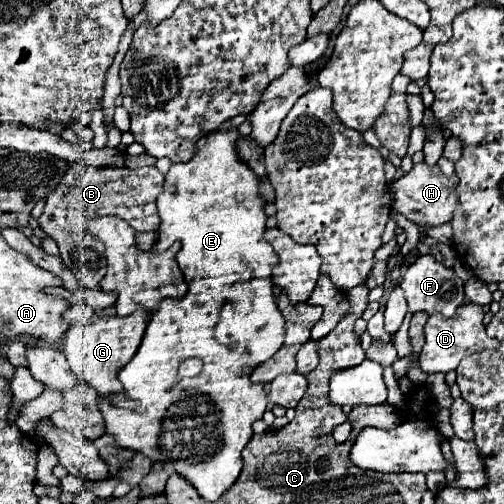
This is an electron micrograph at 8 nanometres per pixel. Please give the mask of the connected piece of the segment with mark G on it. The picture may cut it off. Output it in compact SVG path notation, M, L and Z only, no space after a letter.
M137 309L137 313L131 313L129 317L99 317L95 323L89 325L73 325L69 333L65 333L63 351L75 377L91 385L99 393L99 397L109 397L111 403L117 407L133 409L133 401L125 395L117 373L137 353L147 327L147 319L149 315L143 309Z

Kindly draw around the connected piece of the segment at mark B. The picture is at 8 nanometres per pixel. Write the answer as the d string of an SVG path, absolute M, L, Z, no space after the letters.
M73 163L69 167L69 171L65 173L63 181L47 195L45 209L39 217L39 227L51 239L57 241L63 263L75 273L75 277L81 281L81 285L85 285L89 289L99 289L99 281L105 277L105 267L107 267L107 263L103 263L105 261L103 243L89 233L87 221L101 217L101 215L117 215L117 217L123 217L127 223L135 225L137 231L157 231L159 229L159 217L157 217L155 201L163 189L163 179L165 179L165 175L159 173L157 167L127 169L127 167L89 167L83 163Z

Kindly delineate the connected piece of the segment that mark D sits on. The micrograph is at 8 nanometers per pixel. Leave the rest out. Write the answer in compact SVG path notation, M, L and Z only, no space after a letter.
M465 303L457 309L457 313L451 319L445 319L441 315L431 315L425 323L425 345L419 353L419 363L425 373L449 373L457 369L459 361L465 355L479 353L483 349L493 347L493 339L487 337L485 325L483 325L483 309L475 303Z

